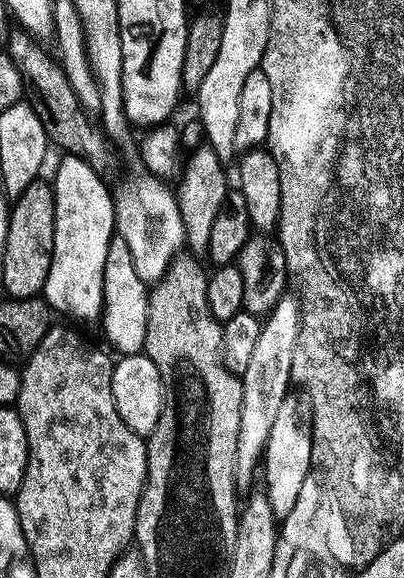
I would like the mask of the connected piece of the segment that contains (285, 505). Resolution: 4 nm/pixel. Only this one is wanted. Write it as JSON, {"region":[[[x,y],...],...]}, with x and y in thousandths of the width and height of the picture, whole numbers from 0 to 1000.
{"region":[[[713,687],[693,704],[683,735],[673,739],[673,754],[663,754],[653,794],[653,820],[658,813],[653,853],[671,869],[688,900],[723,893],[723,884],[743,867],[743,851],[752,851],[752,837],[770,832],[767,813],[777,811],[777,716],[755,687]]]}

